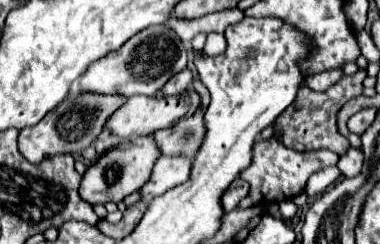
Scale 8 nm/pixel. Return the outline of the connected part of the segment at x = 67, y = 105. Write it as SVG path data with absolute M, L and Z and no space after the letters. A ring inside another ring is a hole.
M82 93L74 99L66 99L56 109L52 109L40 123L20 131L18 149L24 155L24 159L28 159L30 163L42 163L44 159L54 157L54 155L80 153L102 133L108 115L112 115L122 103L124 99L118 95L94 95L94 93ZM62 131L70 131L74 139L72 141L64 139Z

